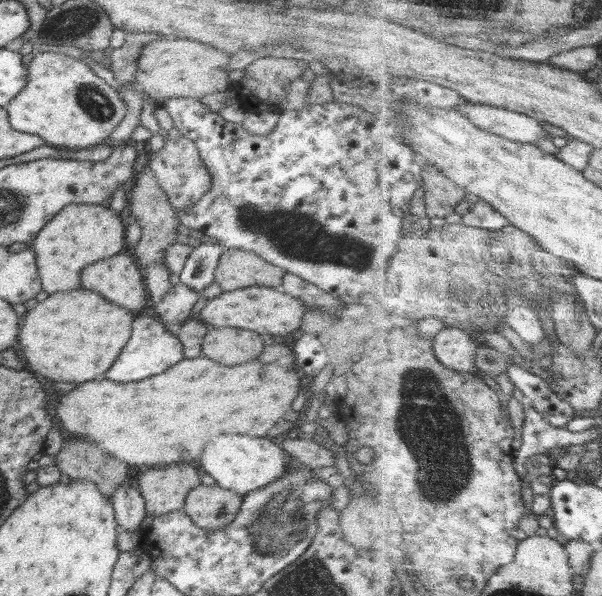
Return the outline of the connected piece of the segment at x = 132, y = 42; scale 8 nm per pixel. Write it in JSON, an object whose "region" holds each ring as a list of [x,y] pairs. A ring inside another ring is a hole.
{"region":[[[127,32],[123,45],[112,47],[111,71],[114,73],[118,84],[135,83],[137,71],[137,58],[143,46],[156,39],[175,38],[155,32]]]}

